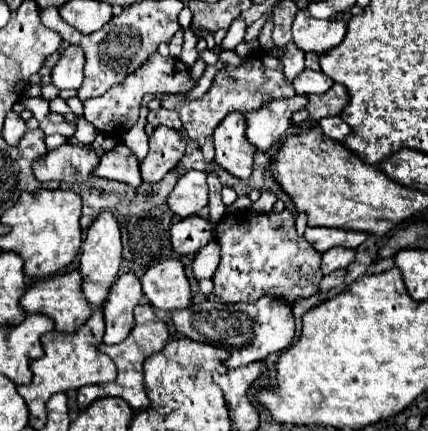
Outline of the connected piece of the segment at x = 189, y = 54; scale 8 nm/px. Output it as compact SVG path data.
M186 29L183 34L184 44L179 59L185 62L188 66L192 66L198 58L198 52L195 48L198 39L190 29Z

